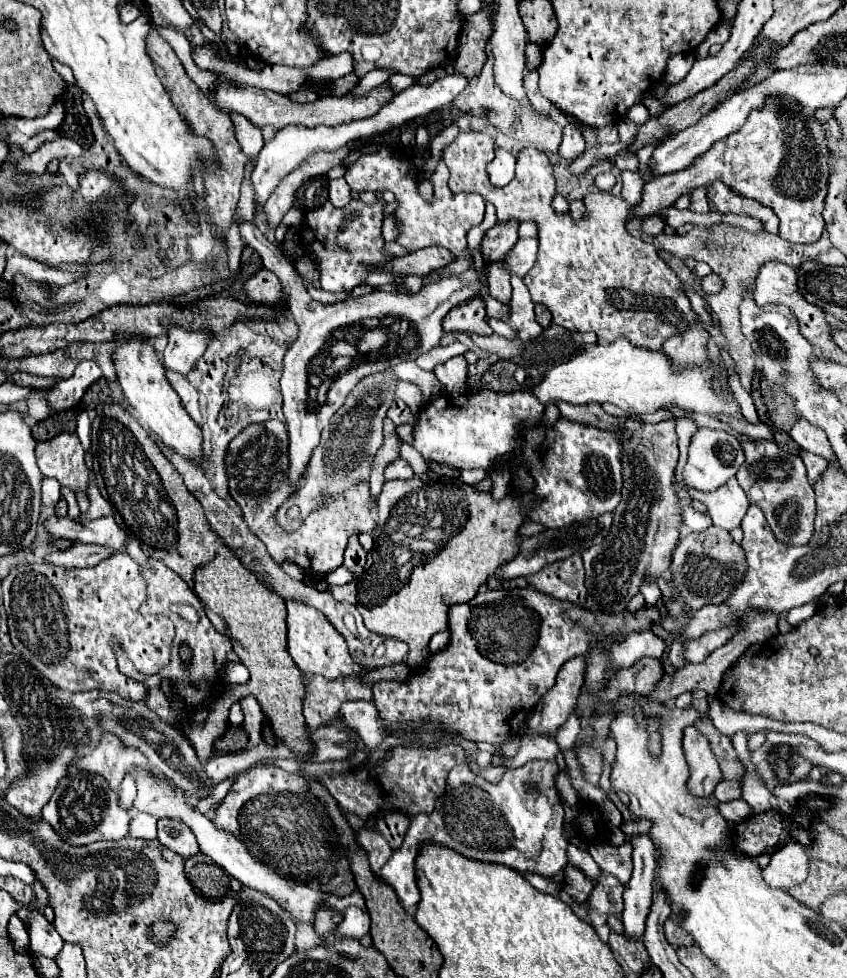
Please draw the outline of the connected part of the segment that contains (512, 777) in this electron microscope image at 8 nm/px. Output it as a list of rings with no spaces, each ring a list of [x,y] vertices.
[[[530,761],[524,767],[508,769],[504,779],[500,783],[488,783],[484,777],[472,773],[468,765],[458,765],[448,775],[448,789],[446,793],[436,801],[436,809],[432,815],[416,815],[408,827],[408,833],[404,837],[404,843],[400,849],[394,851],[390,861],[380,869],[382,879],[394,887],[404,911],[408,913],[412,905],[420,901],[420,891],[414,877],[414,857],[418,855],[418,849],[422,843],[438,843],[446,845],[470,859],[478,861],[490,861],[490,863],[504,863],[520,873],[536,873],[542,877],[556,877],[562,873],[562,869],[568,865],[566,847],[568,841],[562,835],[564,827],[564,809],[562,801],[554,787],[554,775],[558,771],[556,761]]]

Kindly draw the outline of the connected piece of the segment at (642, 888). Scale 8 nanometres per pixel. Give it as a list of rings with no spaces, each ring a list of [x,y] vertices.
[[[648,835],[630,837],[634,845],[634,873],[624,891],[624,933],[626,939],[640,939],[646,927],[646,915],[650,913],[650,901],[656,879],[656,849]]]

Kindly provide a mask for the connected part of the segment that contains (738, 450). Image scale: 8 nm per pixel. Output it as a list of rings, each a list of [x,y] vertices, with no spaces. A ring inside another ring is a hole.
[[[700,427],[690,439],[688,463],[684,467],[684,481],[694,489],[714,491],[714,489],[718,489],[720,485],[724,485],[728,479],[732,479],[736,475],[742,461],[744,461],[744,453],[742,453],[742,447],[740,447],[740,443],[734,435],[730,435],[726,431]]]

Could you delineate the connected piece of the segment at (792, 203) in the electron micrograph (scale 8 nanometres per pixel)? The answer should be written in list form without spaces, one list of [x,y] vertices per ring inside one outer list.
[[[770,99],[770,105],[750,113],[740,131],[714,143],[712,149],[698,157],[688,169],[648,181],[642,191],[642,203],[634,207],[634,213],[640,217],[654,215],[674,205],[680,195],[718,179],[744,197],[772,207],[780,219],[782,239],[792,243],[818,241],[826,227],[822,211],[828,187],[828,163],[824,127],[812,121],[810,115],[810,109],[790,103],[788,99]]]

